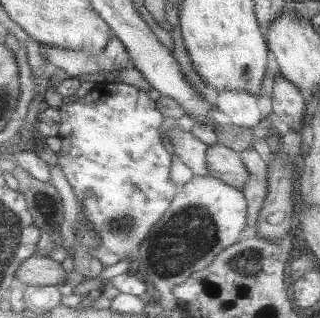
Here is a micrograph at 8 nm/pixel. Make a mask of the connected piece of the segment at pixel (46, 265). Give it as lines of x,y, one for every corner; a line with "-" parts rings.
34,255
28,261
24,261
22,269
18,271
18,283
20,285
32,285
32,287
48,287
48,285
64,285
68,281
68,273
64,271
62,263

